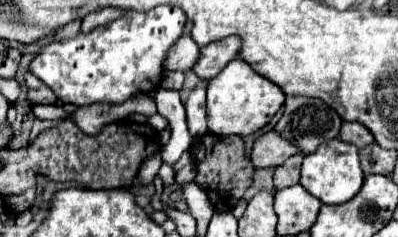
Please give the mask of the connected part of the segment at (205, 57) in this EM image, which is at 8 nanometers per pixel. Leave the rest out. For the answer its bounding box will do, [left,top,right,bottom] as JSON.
[193,35,241,79]

